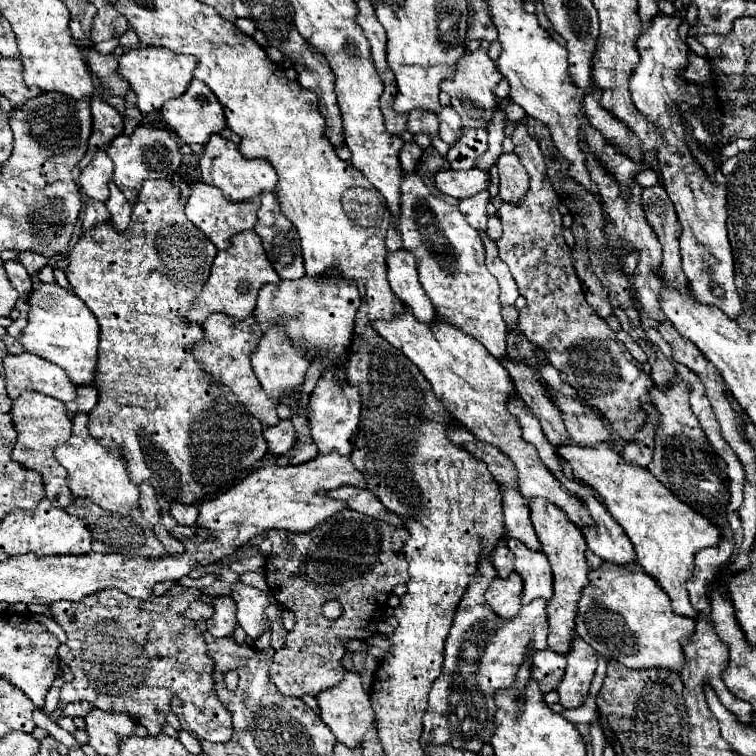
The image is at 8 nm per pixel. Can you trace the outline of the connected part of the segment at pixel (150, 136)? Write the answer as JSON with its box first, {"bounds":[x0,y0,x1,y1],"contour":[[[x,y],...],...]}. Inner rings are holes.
{"bounds":[106,123,182,204],"contour":[[[154,123],[138,125],[132,135],[114,137],[106,151],[108,151],[108,157],[114,161],[114,183],[120,187],[126,199],[132,204],[135,203],[140,187],[146,179],[162,179],[170,171],[178,171],[182,161],[182,155],[172,131]]]}

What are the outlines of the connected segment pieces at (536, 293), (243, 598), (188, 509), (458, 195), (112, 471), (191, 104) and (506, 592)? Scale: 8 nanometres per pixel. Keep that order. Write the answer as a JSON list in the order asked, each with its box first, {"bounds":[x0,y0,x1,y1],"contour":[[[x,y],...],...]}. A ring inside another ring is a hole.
[{"bounds":[498,119,654,441],"contour":[[[526,119],[516,123],[512,141],[530,175],[530,189],[520,205],[502,203],[498,211],[504,229],[498,239],[498,257],[510,267],[518,291],[526,299],[526,307],[520,309],[520,331],[528,341],[544,349],[548,361],[568,377],[568,385],[576,389],[580,401],[596,407],[624,441],[632,441],[644,425],[644,413],[638,409],[640,397],[654,387],[654,381],[584,299],[572,267],[570,247],[562,237],[558,197],[548,181],[542,151],[536,139],[526,133]]]},{"bounds":[230,581,270,639],"contour":[[[238,581],[232,585],[230,597],[236,601],[236,607],[238,607],[236,611],[238,623],[248,633],[248,637],[258,639],[268,627],[268,617],[264,613],[266,607],[270,605],[268,595]]]},{"bounds":[170,503,198,529],"contour":[[[172,503],[170,505],[170,513],[172,517],[186,527],[194,527],[196,529],[196,517],[198,517],[198,509],[194,505],[180,505],[180,503]]]},{"bounds":[434,169,490,199],"contour":[[[444,169],[434,175],[434,185],[444,195],[450,195],[454,199],[466,199],[470,195],[476,195],[478,191],[488,189],[490,175],[480,169],[468,169],[468,171]]]},{"bounds":[54,413,138,515],"contour":[[[76,413],[72,417],[72,435],[64,445],[54,449],[56,461],[66,469],[66,481],[74,497],[88,499],[100,505],[106,511],[114,511],[120,515],[136,515],[138,511],[138,487],[128,481],[128,471],[124,465],[124,457],[120,453],[112,453],[104,449],[88,431],[88,415]]]},{"bounds":[160,79,226,145],"contour":[[[194,79],[188,87],[188,91],[176,99],[170,99],[162,111],[160,111],[162,121],[188,145],[192,143],[206,143],[210,135],[220,133],[222,129],[226,129],[226,117],[222,111],[220,101],[216,99],[216,95],[208,89],[208,85],[204,85],[202,81]]]},{"bounds":[486,573,524,619],"contour":[[[512,573],[508,579],[496,577],[486,593],[486,603],[498,613],[502,619],[512,619],[520,611],[520,593],[524,591],[520,575]]]}]

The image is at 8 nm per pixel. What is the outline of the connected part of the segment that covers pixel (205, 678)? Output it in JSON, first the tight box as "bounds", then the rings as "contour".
{"bounds":[50,585,232,743],"contour":[[[172,585],[164,595],[152,595],[148,601],[136,601],[126,593],[120,593],[120,589],[104,589],[84,597],[78,603],[58,601],[56,605],[50,605],[54,611],[54,621],[64,627],[68,635],[68,647],[74,655],[74,659],[70,661],[74,681],[62,687],[60,705],[50,715],[52,721],[62,715],[62,707],[66,703],[88,701],[102,711],[126,711],[134,717],[134,721],[142,723],[150,735],[158,735],[166,725],[166,715],[170,713],[170,699],[178,697],[184,703],[184,719],[200,739],[208,739],[212,743],[226,743],[232,737],[232,715],[216,697],[212,681],[212,659],[206,655],[202,631],[196,627],[194,621],[184,617],[186,607],[198,599],[198,589]]]}

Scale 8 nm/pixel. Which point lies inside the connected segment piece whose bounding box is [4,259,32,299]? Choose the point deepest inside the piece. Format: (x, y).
(18, 275)

